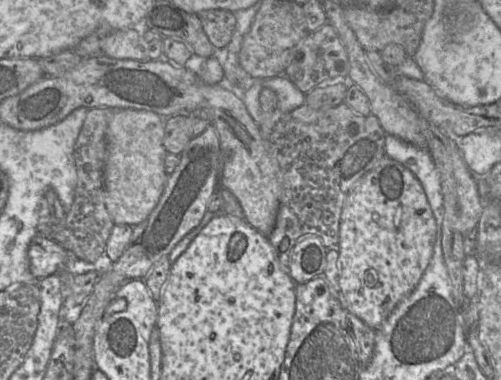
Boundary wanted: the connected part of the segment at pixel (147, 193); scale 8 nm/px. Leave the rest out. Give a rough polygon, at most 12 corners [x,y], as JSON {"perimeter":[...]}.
{"perimeter":[[114,109],[105,206],[135,226],[167,181],[165,118]]}

